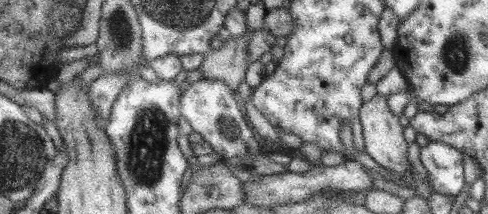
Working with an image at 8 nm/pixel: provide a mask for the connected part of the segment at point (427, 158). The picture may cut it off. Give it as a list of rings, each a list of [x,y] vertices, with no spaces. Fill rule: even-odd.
[[[429,141],[420,148],[419,156],[434,191],[456,196],[462,190],[462,153],[446,144]]]

